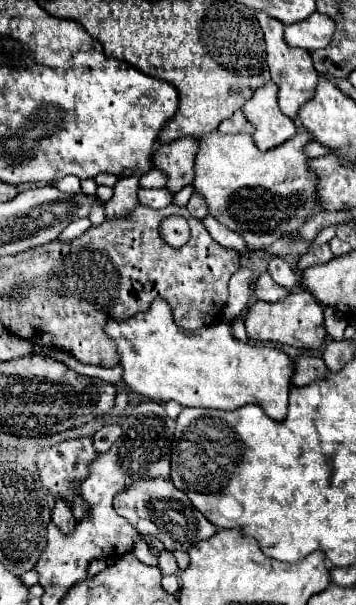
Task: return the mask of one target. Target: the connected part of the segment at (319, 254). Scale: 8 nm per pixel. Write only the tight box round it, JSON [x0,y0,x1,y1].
[297,243,333,275]

